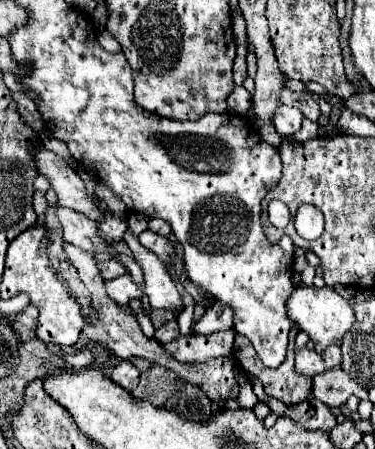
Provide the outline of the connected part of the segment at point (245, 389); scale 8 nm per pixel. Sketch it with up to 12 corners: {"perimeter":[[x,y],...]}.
{"perimeter":[[238,367],[235,376],[241,387],[237,400],[252,409],[259,402],[248,375]]}

